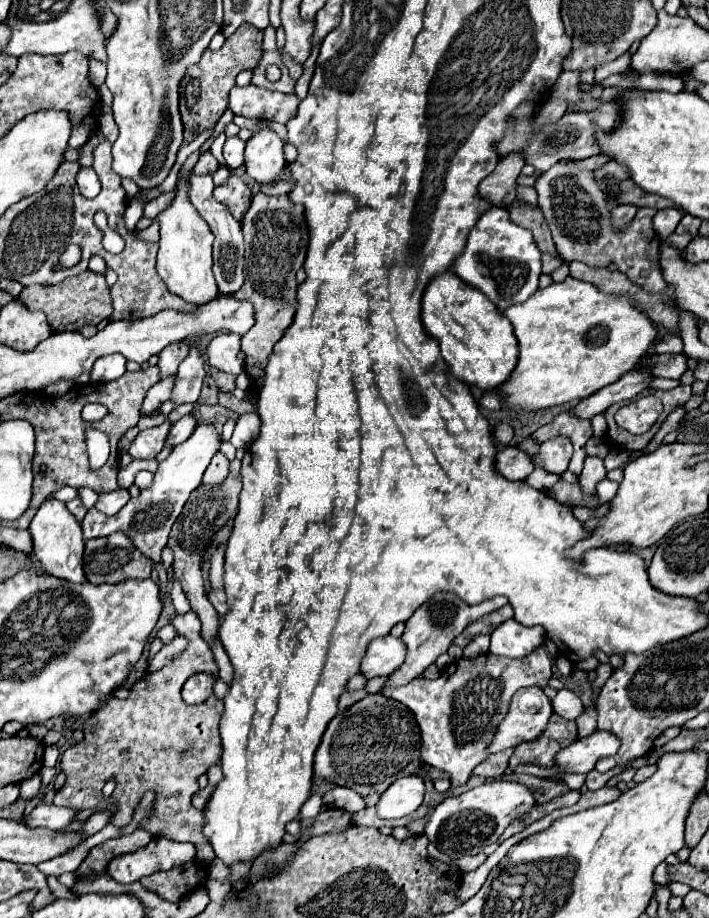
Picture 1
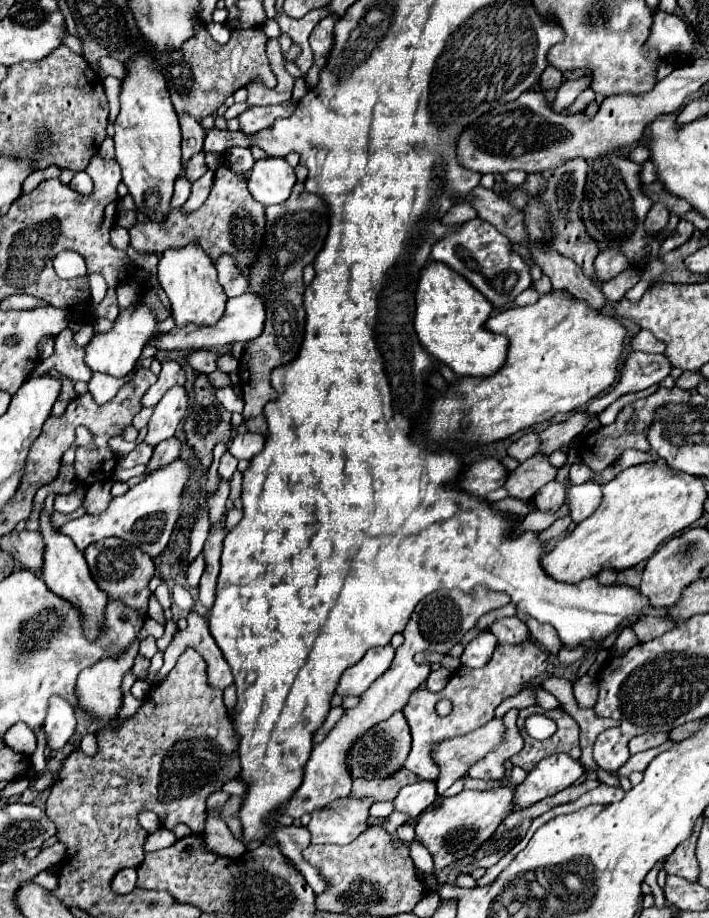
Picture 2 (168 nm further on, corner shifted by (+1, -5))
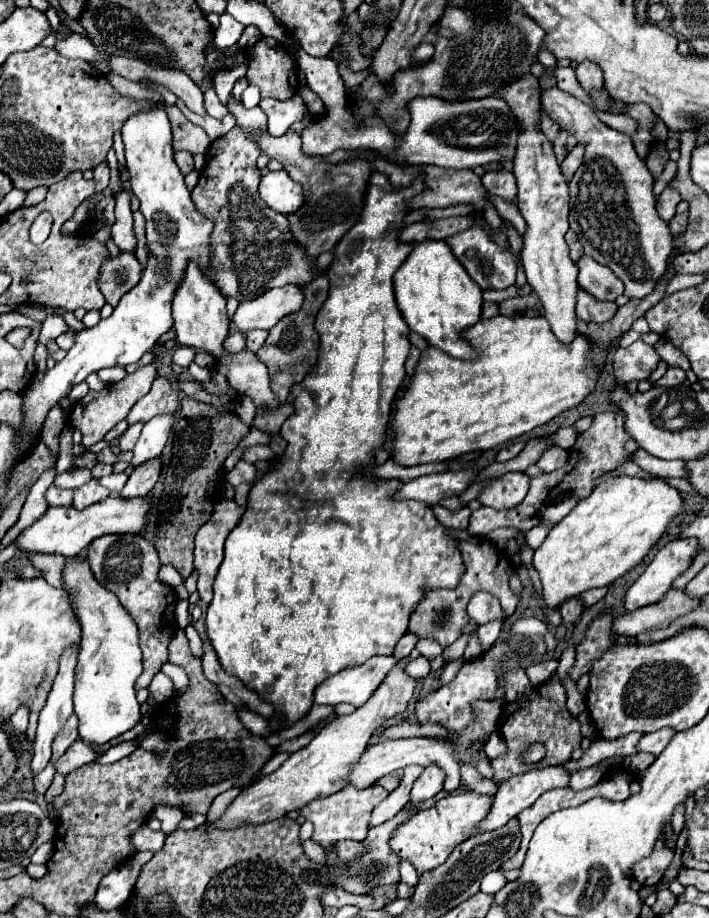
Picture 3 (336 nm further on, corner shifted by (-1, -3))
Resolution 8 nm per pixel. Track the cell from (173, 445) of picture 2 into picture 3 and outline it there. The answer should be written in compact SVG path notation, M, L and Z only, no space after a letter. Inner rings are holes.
M160 457L158 459L152 459L148 463L144 463L142 467L136 467L132 473L130 473L130 479L128 483L124 485L124 489L120 491L120 497L124 499L136 499L136 497L146 497L154 483L158 481L160 477Z

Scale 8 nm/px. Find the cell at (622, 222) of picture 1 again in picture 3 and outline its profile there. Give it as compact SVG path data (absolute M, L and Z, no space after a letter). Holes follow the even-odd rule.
M584 255L578 263L578 285L580 289L588 291L594 299L600 301L614 301L616 297L622 295L624 283L604 265L596 263L588 255Z

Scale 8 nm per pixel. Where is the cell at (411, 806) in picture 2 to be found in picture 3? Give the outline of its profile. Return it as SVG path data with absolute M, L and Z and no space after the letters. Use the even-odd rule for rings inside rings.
M426 767L412 787L412 801L426 801L442 791L444 771L440 767Z

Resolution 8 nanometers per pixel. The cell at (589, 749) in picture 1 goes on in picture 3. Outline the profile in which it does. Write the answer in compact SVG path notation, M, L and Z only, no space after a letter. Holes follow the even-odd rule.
M546 767L540 771L534 769L500 783L498 791L494 793L490 813L488 817L484 817L484 821L480 821L480 827L476 827L476 833L496 831L504 827L520 811L534 805L534 801L544 791L550 791L556 787L568 787L568 771L562 767Z

